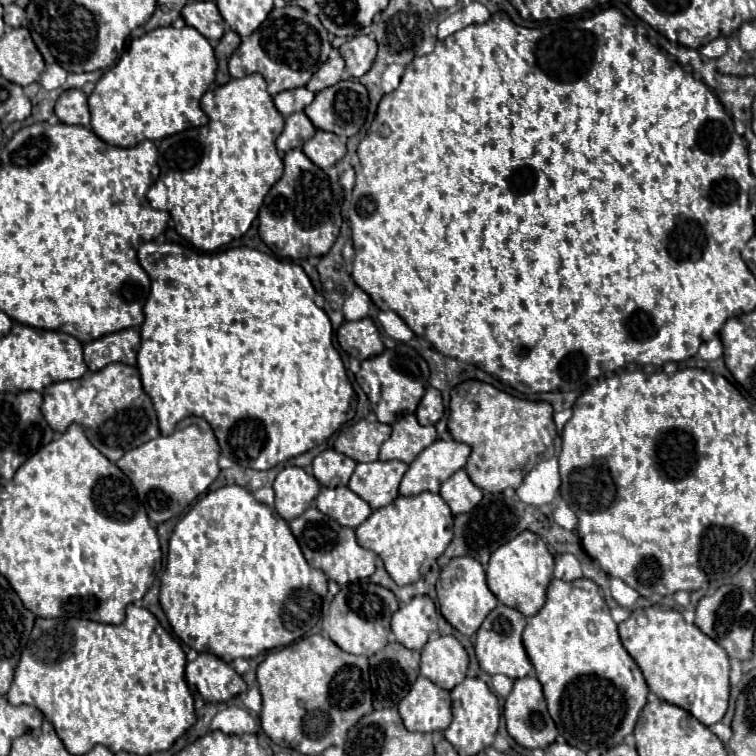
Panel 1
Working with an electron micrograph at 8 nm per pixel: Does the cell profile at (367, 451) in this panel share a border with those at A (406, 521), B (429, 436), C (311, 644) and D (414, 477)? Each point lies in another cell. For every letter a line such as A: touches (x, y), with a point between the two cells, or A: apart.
A: apart
B: touches (383, 442)
C: apart
D: apart

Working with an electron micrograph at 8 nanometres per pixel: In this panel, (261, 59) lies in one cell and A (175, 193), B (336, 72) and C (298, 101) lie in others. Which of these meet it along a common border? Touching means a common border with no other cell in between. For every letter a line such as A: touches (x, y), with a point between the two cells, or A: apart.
A: touches (261, 76)
B: touches (319, 67)
C: touches (289, 88)

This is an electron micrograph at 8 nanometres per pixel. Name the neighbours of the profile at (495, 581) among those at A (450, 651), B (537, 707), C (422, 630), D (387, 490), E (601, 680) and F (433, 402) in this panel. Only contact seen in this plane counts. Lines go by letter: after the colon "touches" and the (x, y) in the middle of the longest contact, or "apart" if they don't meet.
A: apart
B: apart
C: apart
D: apart
E: touches (544, 602)
F: apart

